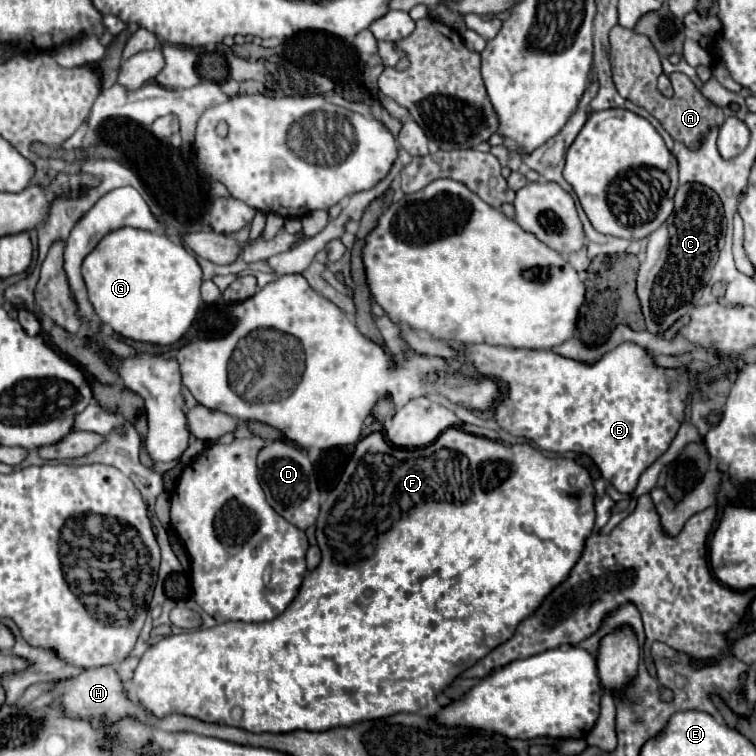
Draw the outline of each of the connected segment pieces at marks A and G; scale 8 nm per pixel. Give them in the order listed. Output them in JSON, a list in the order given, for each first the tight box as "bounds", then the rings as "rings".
[{"bounds":[609,25,725,149],"rings":[[[615,25],[609,33],[609,41],[611,41],[613,81],[615,81],[617,91],[621,93],[621,97],[625,97],[631,103],[637,103],[645,111],[649,111],[675,141],[685,143],[685,147],[697,149],[697,147],[701,147],[705,135],[711,129],[723,125],[723,121],[725,121],[723,109],[719,105],[711,103],[687,75],[677,73],[671,77],[673,97],[665,97],[659,93],[657,77],[661,75],[661,61],[659,61],[659,53],[655,51],[653,43],[649,41],[649,37],[639,35],[621,25]]]},{"bounds":[83,227,201,345],"rings":[[[121,227],[107,233],[83,261],[89,301],[115,333],[143,343],[171,345],[191,327],[201,305],[201,267],[195,257],[161,231]]]}]

